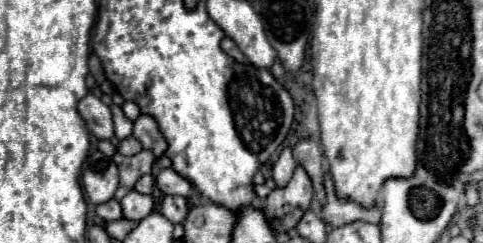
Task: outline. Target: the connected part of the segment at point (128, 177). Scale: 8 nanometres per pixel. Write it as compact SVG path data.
M139 151L133 157L125 157L125 155L116 152L112 159L117 163L119 175L121 175L121 183L119 183L119 189L115 193L117 201L121 201L121 197L125 197L135 187L139 177L151 173L153 163L155 163L155 155L149 151Z

